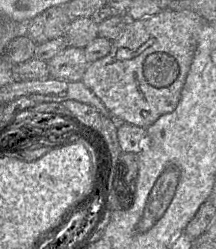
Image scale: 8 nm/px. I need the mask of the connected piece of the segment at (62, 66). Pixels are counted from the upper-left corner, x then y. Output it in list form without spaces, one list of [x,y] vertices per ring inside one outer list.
[[[68,46],[47,61],[50,77],[64,81],[81,81],[89,62],[84,49]]]

